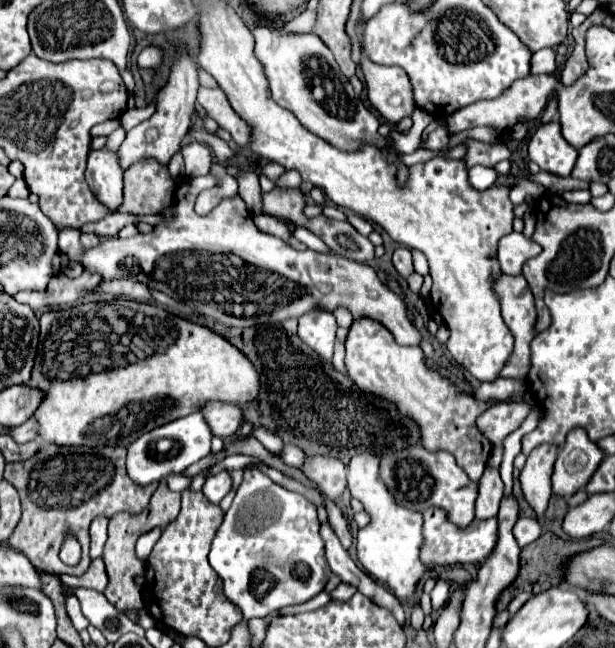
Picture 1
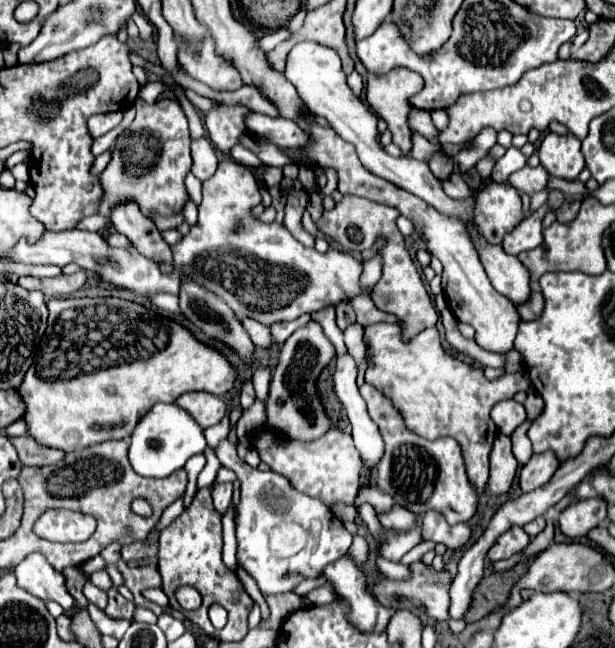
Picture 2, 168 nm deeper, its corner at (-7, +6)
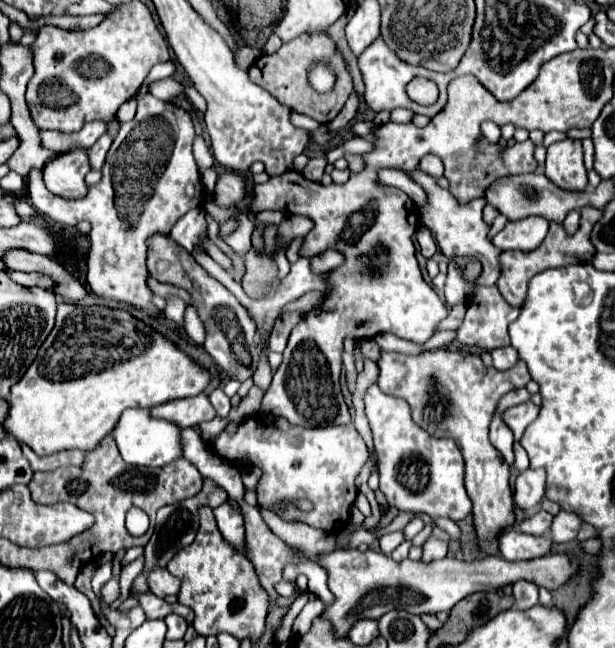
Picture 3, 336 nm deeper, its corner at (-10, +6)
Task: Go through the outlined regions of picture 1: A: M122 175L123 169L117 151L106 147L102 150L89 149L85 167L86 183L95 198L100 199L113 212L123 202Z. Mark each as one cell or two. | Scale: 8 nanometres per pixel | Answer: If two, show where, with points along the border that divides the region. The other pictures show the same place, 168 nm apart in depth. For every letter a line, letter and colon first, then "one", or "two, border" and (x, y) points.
A: one

